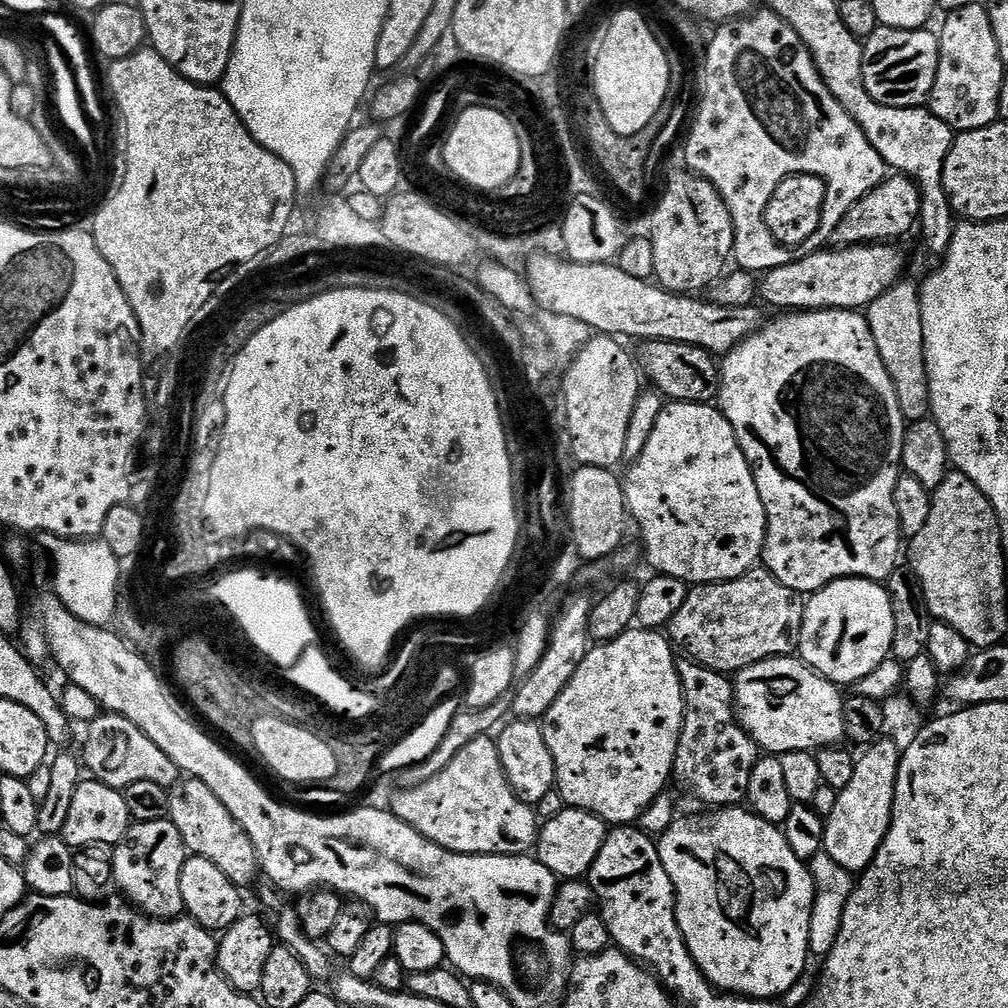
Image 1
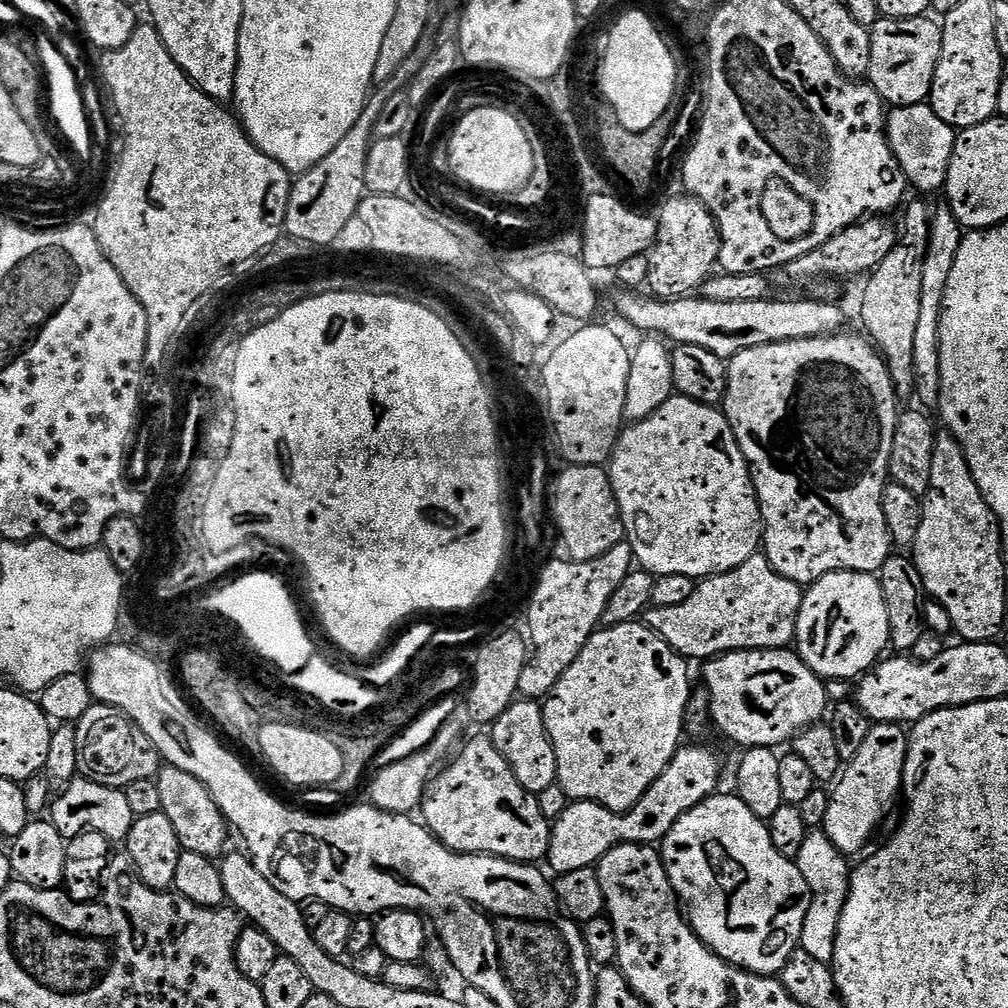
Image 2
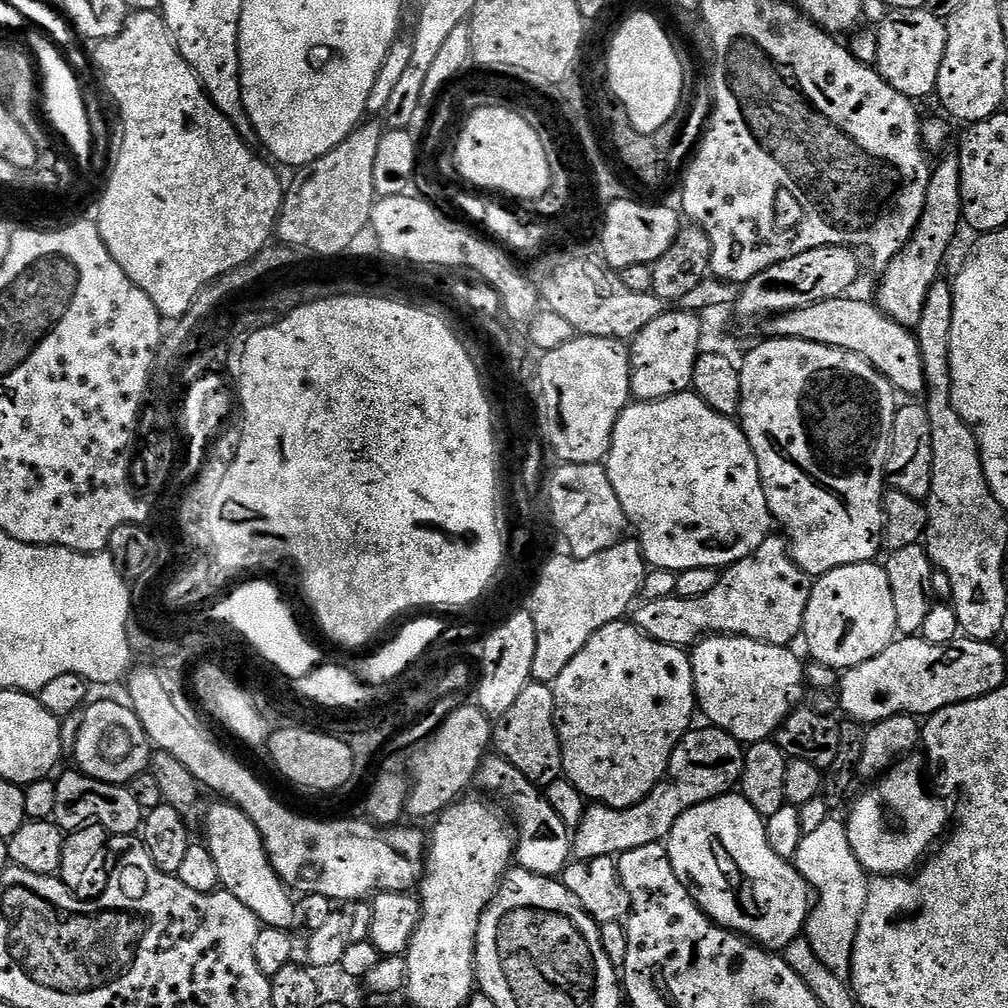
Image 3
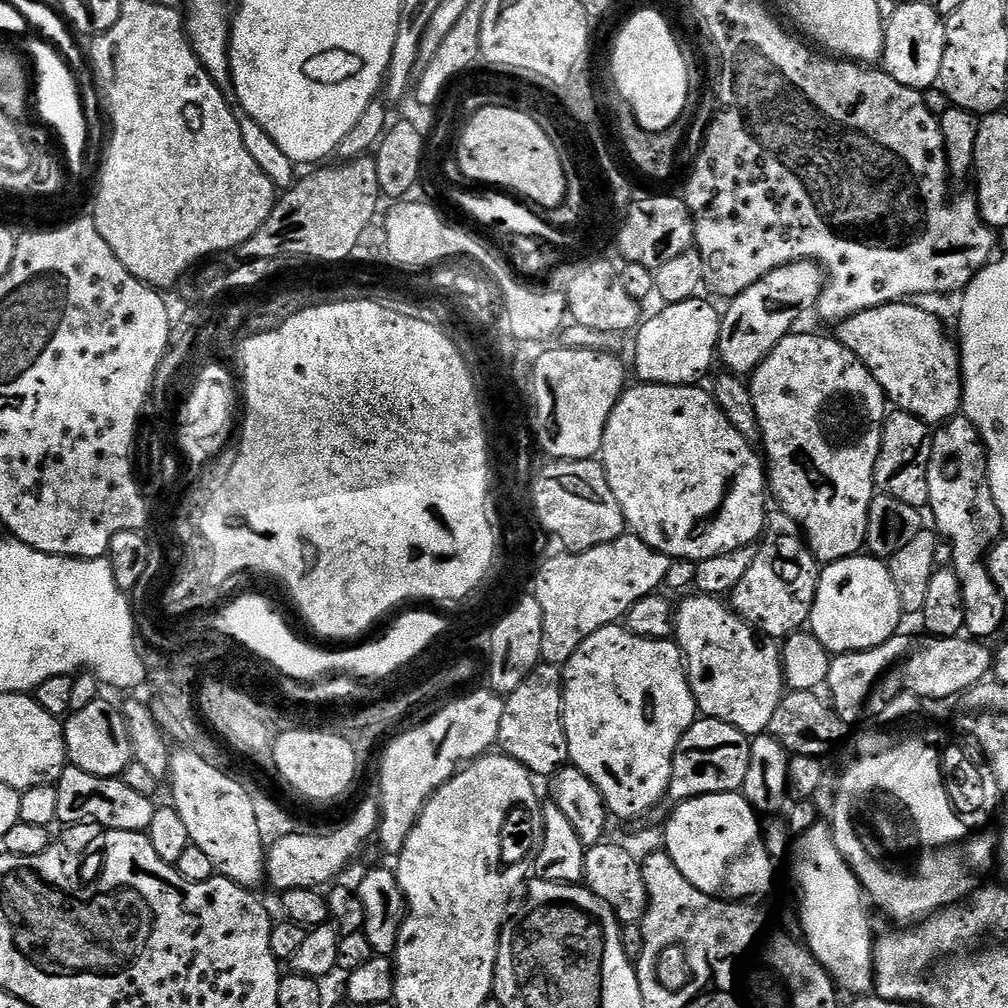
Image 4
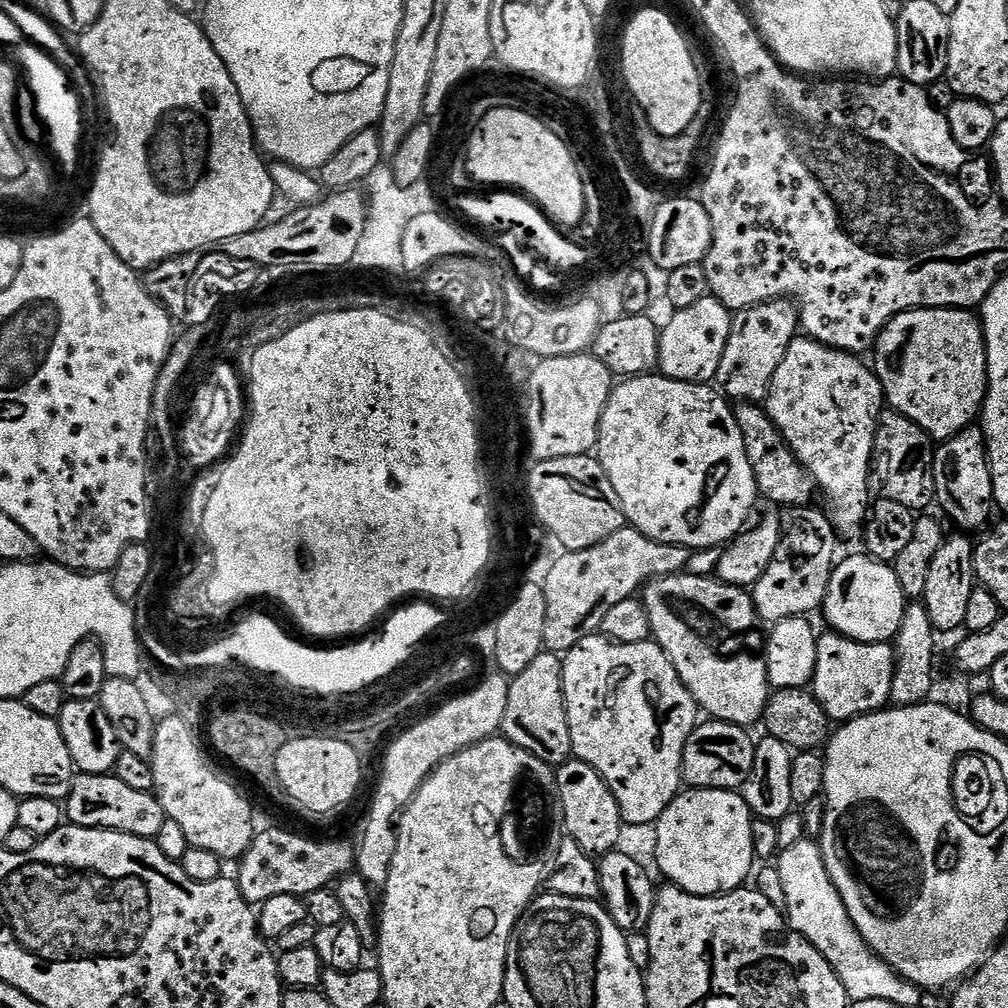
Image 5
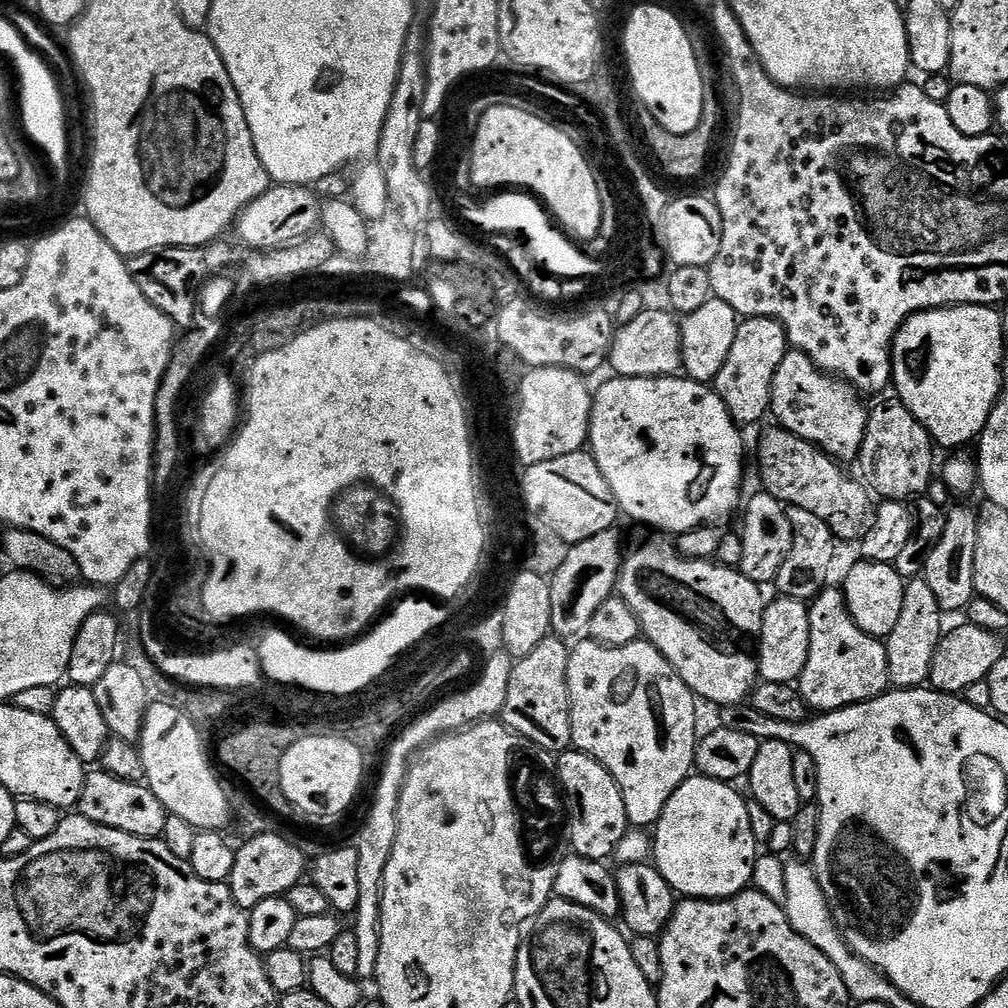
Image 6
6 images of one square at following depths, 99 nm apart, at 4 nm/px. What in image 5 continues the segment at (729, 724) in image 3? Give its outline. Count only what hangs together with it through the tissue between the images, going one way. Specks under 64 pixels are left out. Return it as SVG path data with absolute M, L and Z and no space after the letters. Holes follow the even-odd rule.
M673 574L649 580L642 589L642 599L652 627L651 639L668 655L697 705L703 711L705 708L713 720L724 720L728 724L741 726L752 726L755 720L757 723L764 715L770 695L768 662L763 655L755 656L744 648L736 648L740 644L740 632L748 632L758 624L751 591L723 584L712 576Z

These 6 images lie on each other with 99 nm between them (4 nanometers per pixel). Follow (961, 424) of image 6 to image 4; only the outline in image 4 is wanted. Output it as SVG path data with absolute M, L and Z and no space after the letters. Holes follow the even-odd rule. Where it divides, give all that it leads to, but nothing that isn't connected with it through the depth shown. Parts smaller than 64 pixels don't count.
M897 302L862 310L839 321L834 336L870 370L899 411L914 414L929 426L939 426L957 415L964 403L960 349L957 341L948 337L943 322L916 304Z

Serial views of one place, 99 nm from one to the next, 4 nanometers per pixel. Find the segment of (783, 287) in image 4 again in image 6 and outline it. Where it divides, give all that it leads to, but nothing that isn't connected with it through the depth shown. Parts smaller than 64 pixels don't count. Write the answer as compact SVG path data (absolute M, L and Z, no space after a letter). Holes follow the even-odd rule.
M750 316L740 320L734 346L730 346L730 355L714 381L716 393L737 425L756 424L764 415L769 415L774 374L778 374L778 366L782 366L782 358L789 351L786 330L772 316Z

